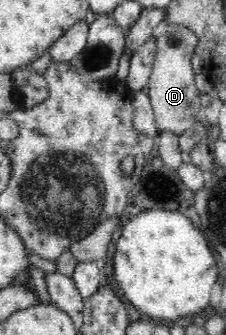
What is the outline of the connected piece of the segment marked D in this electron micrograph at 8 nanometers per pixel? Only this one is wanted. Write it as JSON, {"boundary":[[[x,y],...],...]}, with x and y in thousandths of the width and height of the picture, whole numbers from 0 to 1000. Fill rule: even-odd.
{"boundary":[[[739,72],[735,93],[686,119],[695,158],[677,212],[655,236],[650,287],[659,287],[699,391],[748,391],[801,406],[810,391],[867,367],[889,319],[885,281],[863,254],[863,221],[845,188],[876,122],[827,81]]]}

